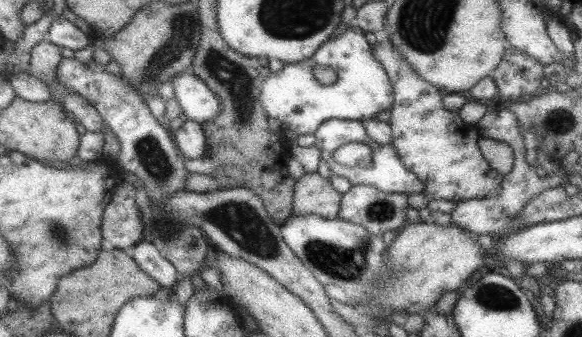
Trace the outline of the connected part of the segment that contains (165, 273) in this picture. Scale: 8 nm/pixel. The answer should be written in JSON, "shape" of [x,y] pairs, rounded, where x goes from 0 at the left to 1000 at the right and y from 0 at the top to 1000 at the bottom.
{"shape":[[[242,712],[223,742],[227,766],[239,783],[239,795],[263,822],[280,852],[299,855],[311,816],[301,798],[301,786],[285,763],[280,763],[273,739],[249,712]]]}

